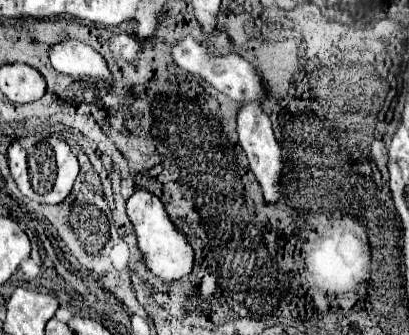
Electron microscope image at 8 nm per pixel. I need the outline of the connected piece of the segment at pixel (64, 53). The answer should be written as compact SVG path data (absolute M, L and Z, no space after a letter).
M65 39L59 45L53 45L49 51L51 65L55 71L73 75L73 77L89 77L95 83L103 83L105 87L113 87L113 75L105 63L105 59L89 45Z

